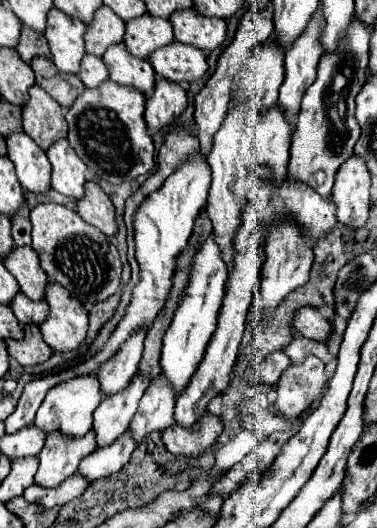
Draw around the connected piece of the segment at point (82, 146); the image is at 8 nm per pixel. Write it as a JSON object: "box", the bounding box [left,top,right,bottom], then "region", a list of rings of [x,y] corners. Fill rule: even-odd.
{"box":[67,80,155,184],"region":[[[105,80],[97,88],[85,88],[67,108],[67,142],[99,180],[109,184],[131,182],[153,168],[155,148],[147,134],[143,108],[145,96],[137,88],[121,86],[113,80]]]}

